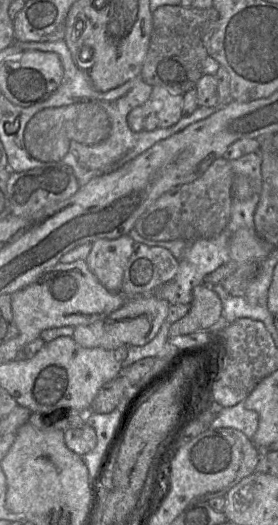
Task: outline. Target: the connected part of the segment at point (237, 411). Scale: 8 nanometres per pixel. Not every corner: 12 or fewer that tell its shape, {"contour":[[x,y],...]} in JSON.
{"contour":[[244,402],[222,408],[210,429],[234,428],[252,439],[258,413]]}

